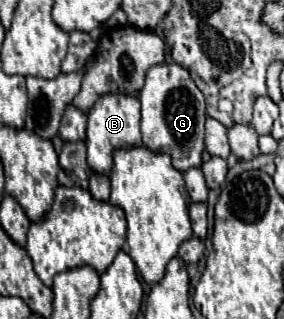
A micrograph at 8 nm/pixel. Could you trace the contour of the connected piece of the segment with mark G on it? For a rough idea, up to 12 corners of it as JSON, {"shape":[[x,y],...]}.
{"shape":[[158,64],[140,92],[142,140],[176,170],[202,164],[206,100]]}

